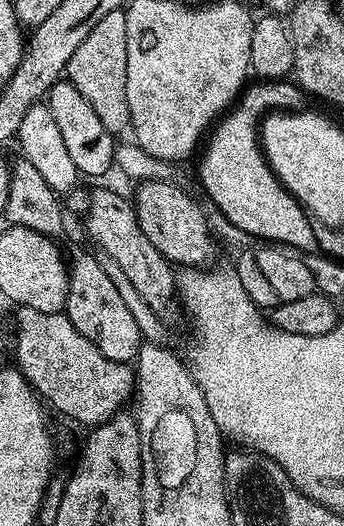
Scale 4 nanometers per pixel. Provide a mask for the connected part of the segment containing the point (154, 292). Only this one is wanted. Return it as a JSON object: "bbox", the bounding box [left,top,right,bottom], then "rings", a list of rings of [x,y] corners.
{"bbox":[83,187,175,313],"rings":[[[101,187],[92,192],[90,197],[90,208],[83,216],[85,231],[93,238],[93,243],[98,247],[106,260],[119,265],[123,269],[123,274],[131,285],[135,285],[135,293],[147,301],[147,305],[154,311],[161,313],[169,302],[175,299],[175,271],[168,259],[151,245],[147,233],[139,229],[139,217],[133,208],[132,198],[120,195],[117,191],[108,191]]]}

